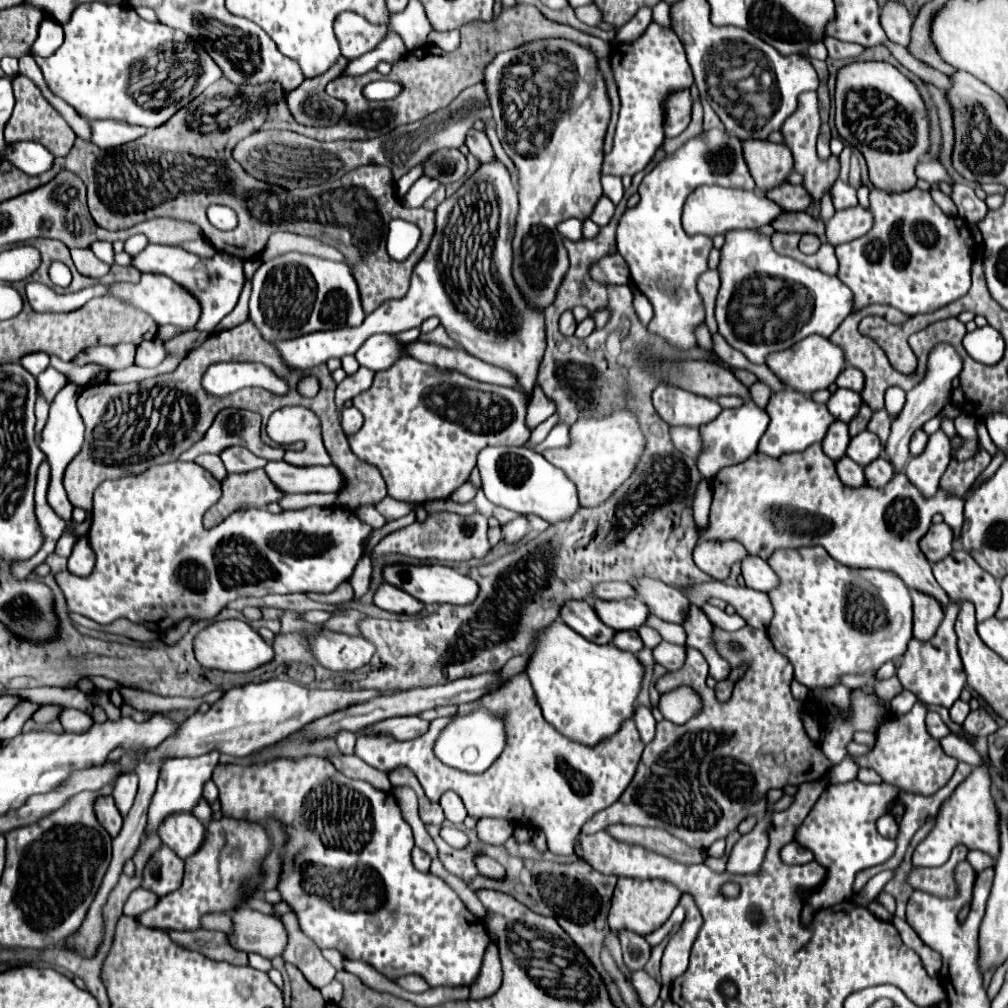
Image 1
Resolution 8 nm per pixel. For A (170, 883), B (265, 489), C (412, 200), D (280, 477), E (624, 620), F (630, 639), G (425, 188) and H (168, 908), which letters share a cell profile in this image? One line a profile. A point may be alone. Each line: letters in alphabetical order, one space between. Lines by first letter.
A
B
C G
D
E
F
H

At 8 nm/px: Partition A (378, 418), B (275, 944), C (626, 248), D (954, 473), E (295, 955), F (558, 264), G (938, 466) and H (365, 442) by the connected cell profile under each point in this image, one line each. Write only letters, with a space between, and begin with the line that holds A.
A H
B
C
D
E
F
G

